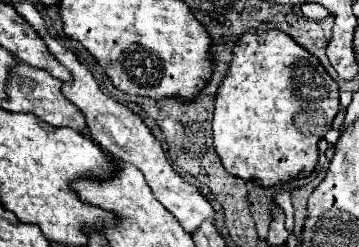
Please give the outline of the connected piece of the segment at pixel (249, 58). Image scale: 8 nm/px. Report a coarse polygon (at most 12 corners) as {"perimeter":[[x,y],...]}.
{"perimeter":[[279,29],[245,31],[213,115],[227,173],[309,175],[339,85]]}

